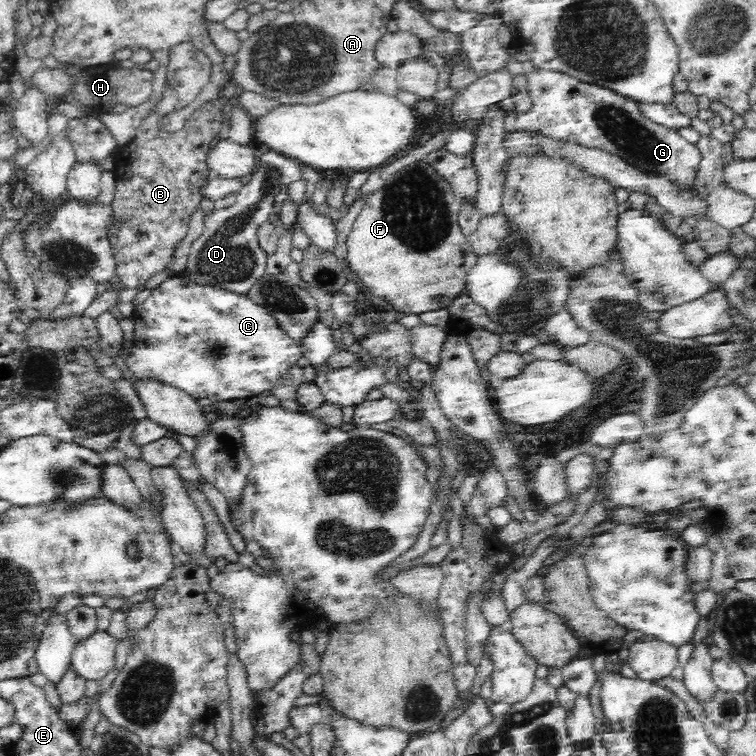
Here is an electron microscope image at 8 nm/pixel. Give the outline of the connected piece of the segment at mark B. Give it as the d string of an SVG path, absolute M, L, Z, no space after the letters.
M206 102L186 122L182 130L174 133L163 133L159 129L158 118L141 118L138 136L126 144L118 147L114 154L116 166L114 176L116 177L116 190L114 190L114 202L111 206L118 218L122 219L122 226L118 229L111 227L111 239L117 256L117 272L120 288L109 289L98 295L84 311L84 316L98 318L100 314L109 312L110 308L116 306L119 300L119 291L122 288L137 288L145 285L152 276L163 270L168 270L173 257L178 251L178 246L189 234L189 222L194 209L199 208L202 200L202 186L211 178L206 164L212 139L220 132L223 123L221 108L216 102Z

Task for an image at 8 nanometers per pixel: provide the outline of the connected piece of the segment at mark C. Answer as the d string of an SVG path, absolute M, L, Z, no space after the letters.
M186 274L173 275L155 289L130 316L134 322L132 352L121 366L134 379L158 381L183 390L192 398L208 397L214 403L247 399L271 390L302 358L302 349L278 325L276 318L247 294L236 294L217 286L198 284Z

